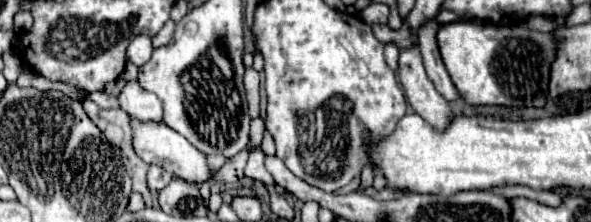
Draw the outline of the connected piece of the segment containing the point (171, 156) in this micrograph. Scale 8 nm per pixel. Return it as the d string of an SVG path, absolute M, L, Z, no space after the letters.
M132 119L130 125L134 131L134 149L146 163L156 163L156 165L164 167L168 173L172 173L184 181L190 181L190 183L202 183L202 181L210 179L212 169L206 165L204 155L194 145L190 145L180 133L176 133L174 129L170 129L164 123L152 123L152 121L140 123L140 121Z

